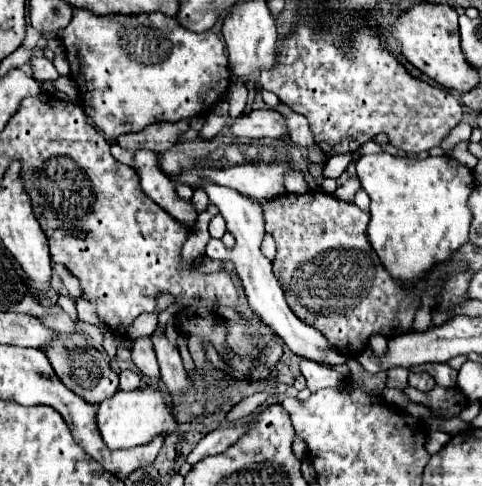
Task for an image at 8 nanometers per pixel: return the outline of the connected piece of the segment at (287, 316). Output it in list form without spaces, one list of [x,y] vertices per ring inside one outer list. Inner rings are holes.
[[[200,177],[196,183],[198,189],[202,189],[210,203],[218,207],[218,211],[224,215],[226,223],[228,223],[228,231],[236,237],[236,247],[233,249],[225,248],[223,242],[219,239],[211,238],[206,245],[205,255],[214,260],[234,261],[236,263],[236,271],[238,277],[242,279],[242,285],[246,289],[248,295],[248,303],[250,309],[270,327],[274,329],[274,333],[288,345],[290,351],[294,351],[300,357],[318,361],[318,363],[330,363],[330,365],[338,365],[338,363],[346,363],[346,359],[342,357],[342,353],[334,351],[330,347],[330,343],[322,337],[322,333],[318,333],[318,329],[306,325],[304,321],[300,321],[292,309],[288,307],[286,299],[284,299],[284,291],[282,285],[278,283],[274,271],[272,271],[272,263],[260,253],[260,243],[264,237],[264,219],[262,219],[262,205],[250,201],[248,197],[238,195],[234,189],[222,187],[218,183],[212,183],[206,177]]]

